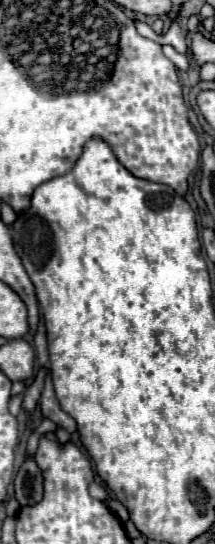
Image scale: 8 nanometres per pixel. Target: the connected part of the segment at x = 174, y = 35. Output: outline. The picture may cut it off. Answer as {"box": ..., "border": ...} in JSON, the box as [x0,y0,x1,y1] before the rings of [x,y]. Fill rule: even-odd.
{"box":[152,21,188,53],"border":[[[172,21],[170,29],[164,33],[164,37],[158,37],[158,39],[152,39],[160,45],[172,45],[178,53],[188,53],[188,47],[186,47],[186,41],[182,37],[182,29],[176,21]]]}

